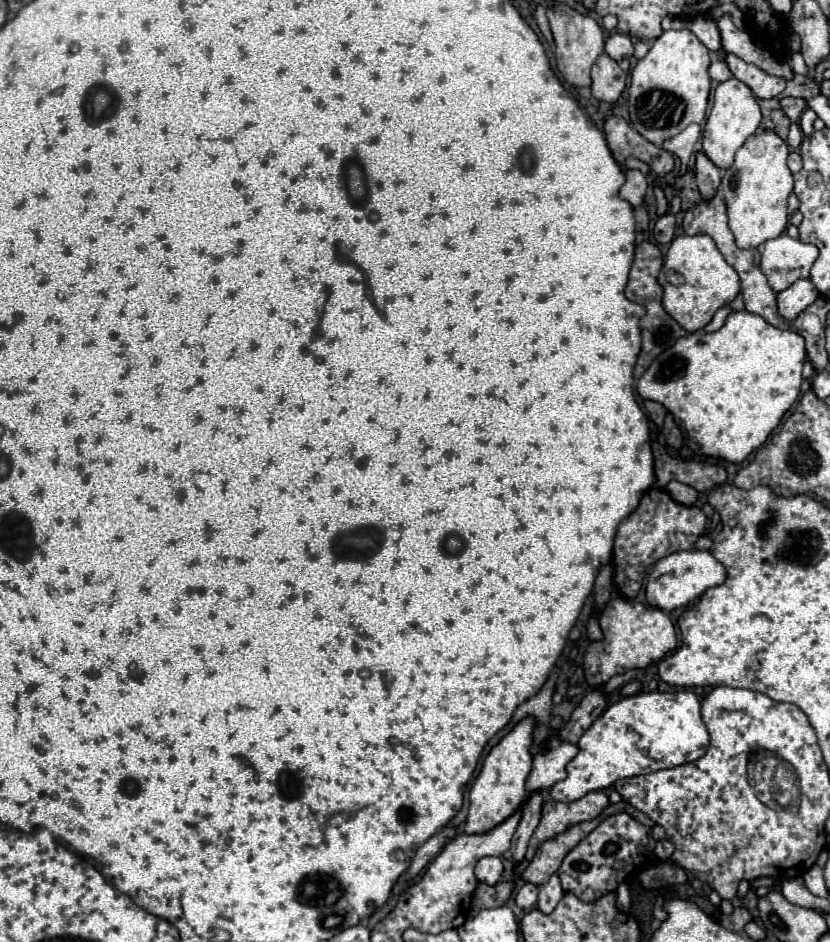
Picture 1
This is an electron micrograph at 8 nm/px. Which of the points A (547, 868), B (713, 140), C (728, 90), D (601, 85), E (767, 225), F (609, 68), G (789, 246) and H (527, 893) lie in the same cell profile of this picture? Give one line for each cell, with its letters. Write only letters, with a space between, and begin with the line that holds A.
A
B C
D F
E
G
H

